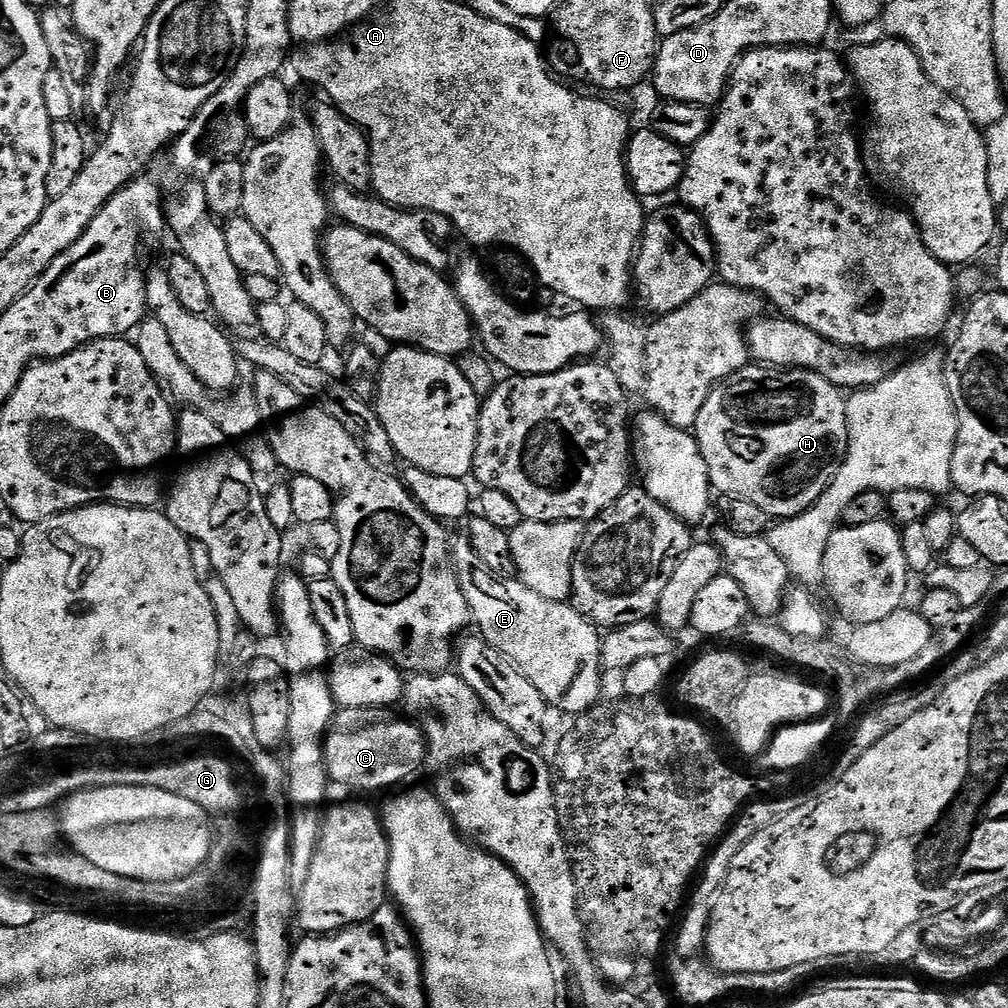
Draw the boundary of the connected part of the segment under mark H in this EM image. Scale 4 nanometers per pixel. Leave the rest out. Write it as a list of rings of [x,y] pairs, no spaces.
[[[749,366],[736,373],[735,376],[728,377],[726,382],[715,385],[698,414],[694,429],[700,453],[706,462],[708,481],[711,482],[713,489],[725,496],[737,496],[738,498],[746,498],[746,502],[754,502],[754,506],[766,510],[769,518],[802,515],[807,508],[812,507],[815,500],[830,486],[831,480],[836,477],[838,470],[844,465],[850,435],[850,425],[846,422],[846,397],[844,396],[845,393],[841,389],[835,388],[829,380],[813,372],[808,372],[804,368],[777,370],[767,366]]]

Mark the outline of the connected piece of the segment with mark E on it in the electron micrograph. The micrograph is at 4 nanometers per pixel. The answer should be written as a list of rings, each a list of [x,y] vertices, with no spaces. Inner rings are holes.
[[[467,538],[453,539],[450,555],[452,567],[456,570],[456,581],[468,603],[468,614],[474,628],[476,624],[475,631],[480,639],[498,649],[522,673],[526,682],[530,682],[530,686],[534,686],[534,690],[542,694],[549,709],[556,711],[557,708],[558,711],[569,712],[576,718],[593,708],[601,699],[601,629],[591,624],[582,614],[578,614],[578,610],[572,607],[571,603],[547,600],[542,598],[542,594],[534,594],[534,590],[521,584],[519,579],[501,580],[499,576],[495,576],[486,566],[486,562],[482,562],[482,558],[474,554],[472,543]]]

